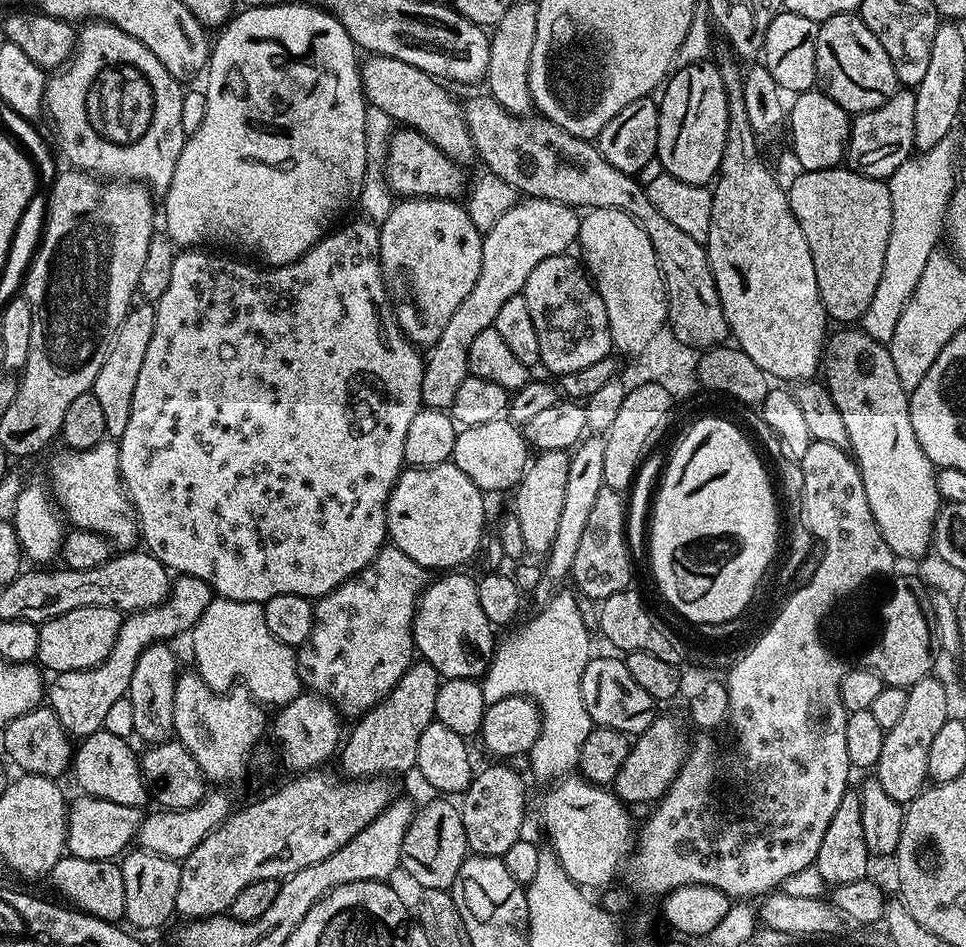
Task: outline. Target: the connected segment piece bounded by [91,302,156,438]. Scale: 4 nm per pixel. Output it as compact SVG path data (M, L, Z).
M140 302L129 308L122 326L118 326L116 337L112 339L112 345L108 347L106 362L102 362L102 370L98 370L98 378L94 378L92 383L91 392L94 398L98 398L102 415L106 418L106 433L109 437L119 438L126 434L126 425L130 422L130 406L134 406L134 386L138 382L146 350L150 347L150 334L154 334L155 317L155 303Z

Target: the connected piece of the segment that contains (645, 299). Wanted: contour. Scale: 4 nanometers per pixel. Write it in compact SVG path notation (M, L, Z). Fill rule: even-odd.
M617 208L587 211L577 236L582 262L606 306L613 347L622 354L634 346L636 334L662 329L668 317L668 293L649 235L632 216Z

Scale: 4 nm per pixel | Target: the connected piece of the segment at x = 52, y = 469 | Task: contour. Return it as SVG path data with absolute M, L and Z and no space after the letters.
M115 439L99 440L93 448L63 450L52 456L48 464L48 480L52 483L51 495L67 523L75 528L85 528L103 536L113 549L132 550L140 540L140 523L136 507L124 491L120 479L120 445Z

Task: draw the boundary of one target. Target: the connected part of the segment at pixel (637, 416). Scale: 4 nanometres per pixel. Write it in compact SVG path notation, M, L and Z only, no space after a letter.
M658 384L640 385L636 390L626 392L614 422L607 432L603 433L606 446L606 455L602 461L604 487L621 494L631 489L641 464L651 453L648 451L651 450L652 443L664 432L664 423L672 412L672 404L674 397Z

